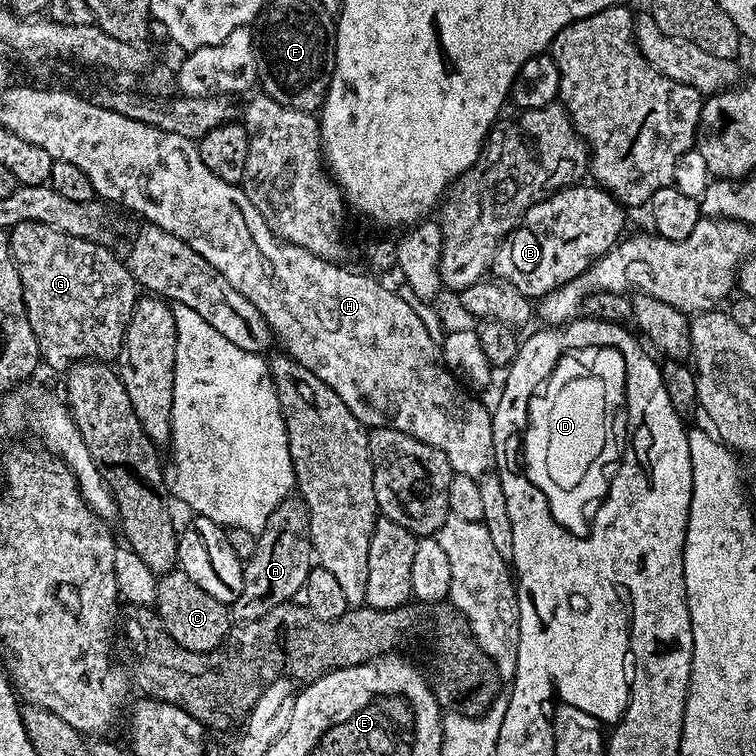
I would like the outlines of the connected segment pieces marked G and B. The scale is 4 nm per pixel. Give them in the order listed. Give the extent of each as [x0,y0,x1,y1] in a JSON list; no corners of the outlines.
[[10,222,138,370],[490,182,625,298]]

